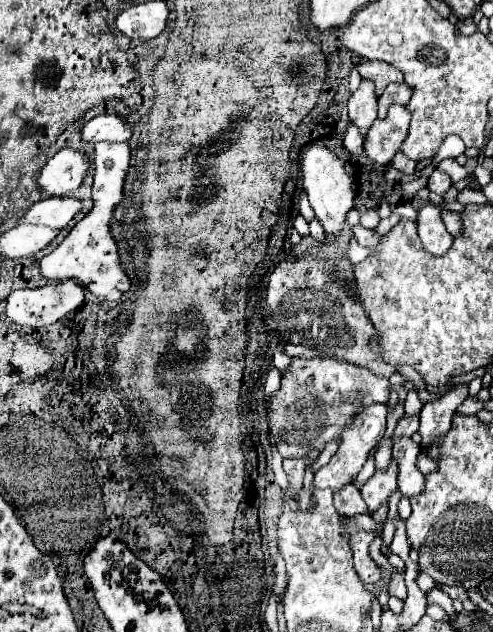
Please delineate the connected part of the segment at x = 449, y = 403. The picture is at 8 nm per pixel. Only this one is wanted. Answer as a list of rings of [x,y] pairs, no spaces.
[[[454,385],[446,391],[438,401],[430,401],[420,411],[420,437],[422,437],[422,453],[428,453],[428,447],[438,443],[452,425],[452,417],[458,405],[468,397],[466,385]]]

